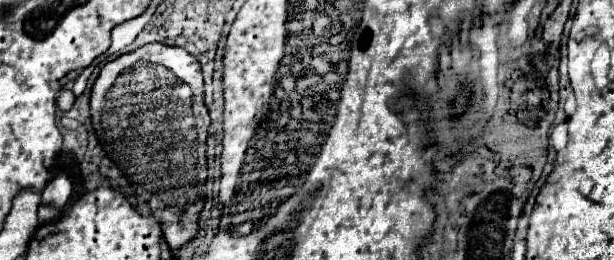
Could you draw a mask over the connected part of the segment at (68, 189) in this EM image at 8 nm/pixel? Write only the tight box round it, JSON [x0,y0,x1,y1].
[43,173,73,207]

